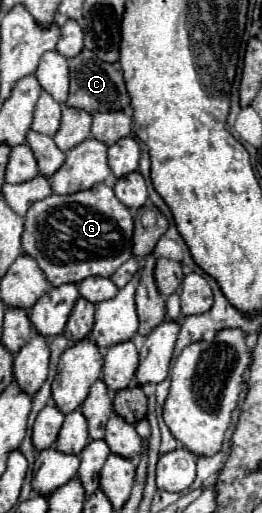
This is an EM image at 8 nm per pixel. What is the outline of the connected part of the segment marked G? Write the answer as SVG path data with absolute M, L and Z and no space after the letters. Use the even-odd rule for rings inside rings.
M97 184L89 192L69 196L51 194L35 202L25 216L23 252L39 262L53 286L81 282L87 276L111 276L123 262L133 258L133 216L117 200L113 188Z

